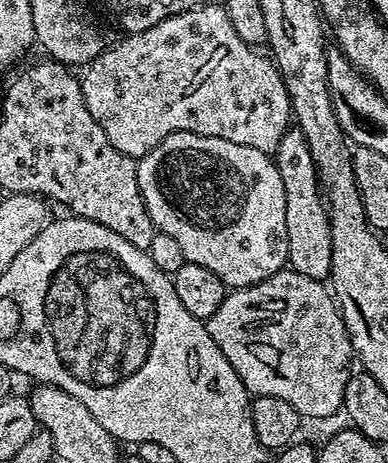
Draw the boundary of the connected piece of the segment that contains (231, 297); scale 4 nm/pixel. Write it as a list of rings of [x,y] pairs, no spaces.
[[[286,267],[263,279],[263,283],[226,292],[223,303],[219,303],[219,311],[209,317],[207,324],[211,339],[215,339],[227,363],[235,367],[235,375],[239,375],[250,394],[287,399],[287,403],[291,403],[305,419],[342,412],[345,388],[351,376],[349,360],[352,362],[355,354],[341,310],[332,292],[322,282],[307,279],[307,275],[299,275]]]

